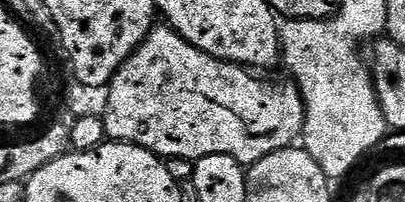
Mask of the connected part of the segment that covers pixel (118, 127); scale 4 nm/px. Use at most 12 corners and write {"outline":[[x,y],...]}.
{"outline":[[154,26],[105,138],[252,165],[305,129],[297,84]]}

